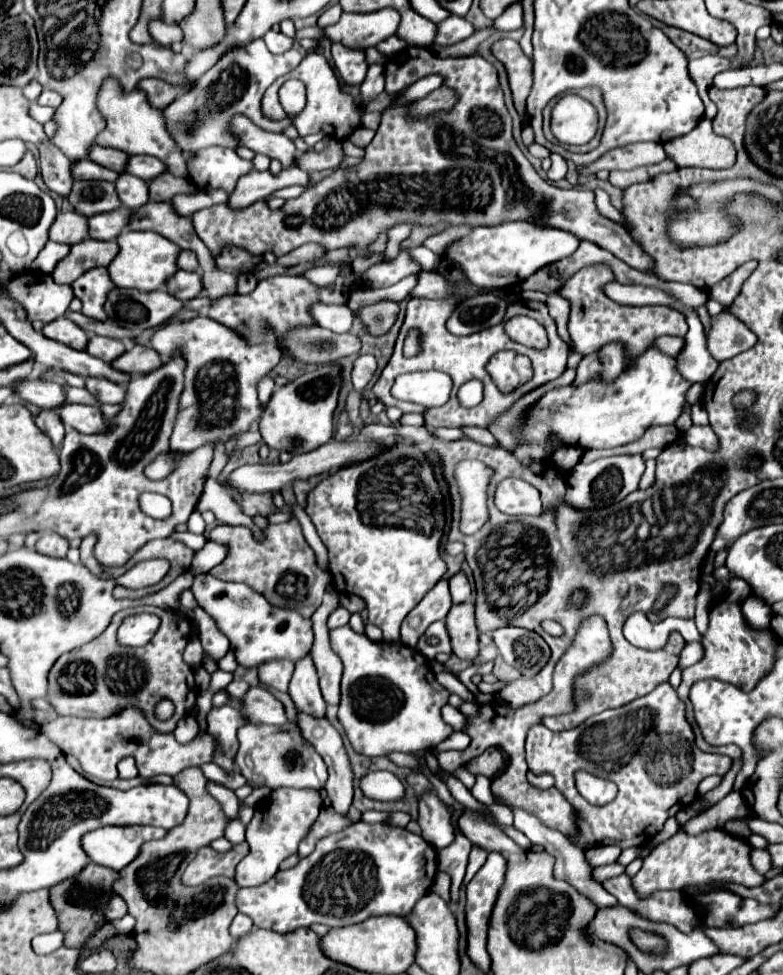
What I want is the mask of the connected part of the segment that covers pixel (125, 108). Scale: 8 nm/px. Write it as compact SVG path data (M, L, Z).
M106 79L100 89L100 95L98 95L98 109L106 117L106 129L96 139L98 145L114 147L114 149L118 149L118 147L148 147L148 149L120 149L120 151L126 151L128 155L154 155L168 165L170 173L184 175L184 155L180 153L178 145L166 131L162 111L154 109L142 91L134 89L130 93L124 93L120 89L120 83L116 83L114 79Z

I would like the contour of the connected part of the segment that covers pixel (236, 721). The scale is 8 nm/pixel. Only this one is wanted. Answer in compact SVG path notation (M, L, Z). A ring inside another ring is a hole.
M232 705L212 707L206 715L206 729L210 735L218 739L218 751L214 763L226 771L234 769L234 755L236 755L236 731L246 721L242 719L240 711Z

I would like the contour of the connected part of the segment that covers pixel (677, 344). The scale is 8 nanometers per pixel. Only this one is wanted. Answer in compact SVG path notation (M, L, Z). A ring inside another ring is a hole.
M656 339L654 341L654 347L662 347L662 351L672 357L676 357L676 353L680 353L680 347L684 347L684 339Z

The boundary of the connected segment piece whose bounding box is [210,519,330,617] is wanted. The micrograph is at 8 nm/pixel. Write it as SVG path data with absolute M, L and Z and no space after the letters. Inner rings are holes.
M290 519L288 523L268 525L264 531L266 539L256 541L248 527L230 527L220 525L210 533L210 539L216 543L228 545L228 557L210 571L210 575L222 581L240 581L250 585L256 593L264 595L272 605L282 609L294 609L304 617L312 617L316 607L322 603L330 575L316 565L316 555L306 543L300 523Z

